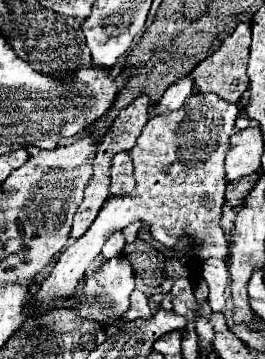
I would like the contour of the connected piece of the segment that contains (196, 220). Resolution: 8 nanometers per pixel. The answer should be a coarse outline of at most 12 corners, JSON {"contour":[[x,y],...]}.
{"contour":[[192,93],[130,151],[136,189],[106,199],[34,295],[70,297],[114,231],[224,259],[224,157],[238,107]]}

